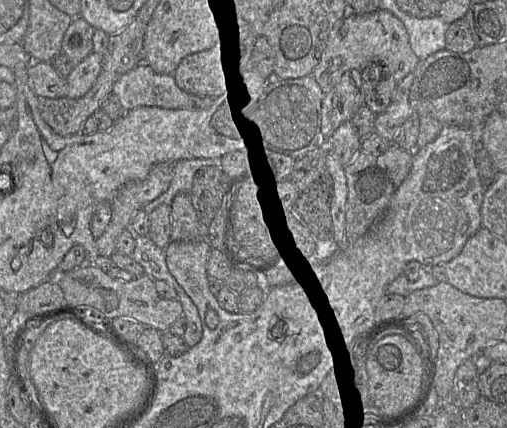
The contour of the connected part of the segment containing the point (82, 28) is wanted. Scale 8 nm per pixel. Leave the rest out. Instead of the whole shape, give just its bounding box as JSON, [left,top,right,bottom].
[62,16,95,63]

